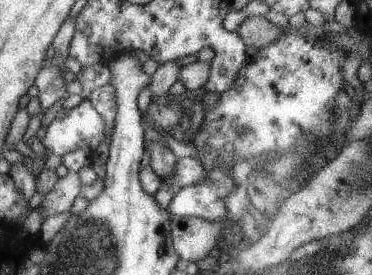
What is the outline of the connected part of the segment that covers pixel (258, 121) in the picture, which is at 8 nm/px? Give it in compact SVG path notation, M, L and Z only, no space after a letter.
M306 25L302 27L284 26L285 32L274 42L260 47L253 62L244 62L237 72L236 78L228 90L219 93L216 108L204 112L203 121L191 142L202 154L195 159L201 162L205 170L205 177L197 183L180 187L174 191L166 210L171 216L198 217L207 221L227 219L228 212L224 208L222 199L234 190L234 183L222 166L232 167L232 154L240 156L262 156L269 153L271 159L256 166L257 171L266 175L273 183L284 182L292 176L294 168L300 166L302 156L306 158L307 144L320 142L329 134L330 125L334 122L334 99L343 92L343 78L340 72L341 64L347 53L340 51L331 40L327 26L315 27Z

